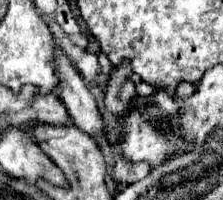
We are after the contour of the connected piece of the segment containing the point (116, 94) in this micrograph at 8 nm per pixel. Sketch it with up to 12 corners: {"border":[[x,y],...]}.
{"border":[[128,60],[112,68],[104,94],[110,114],[128,110],[136,88]]}

